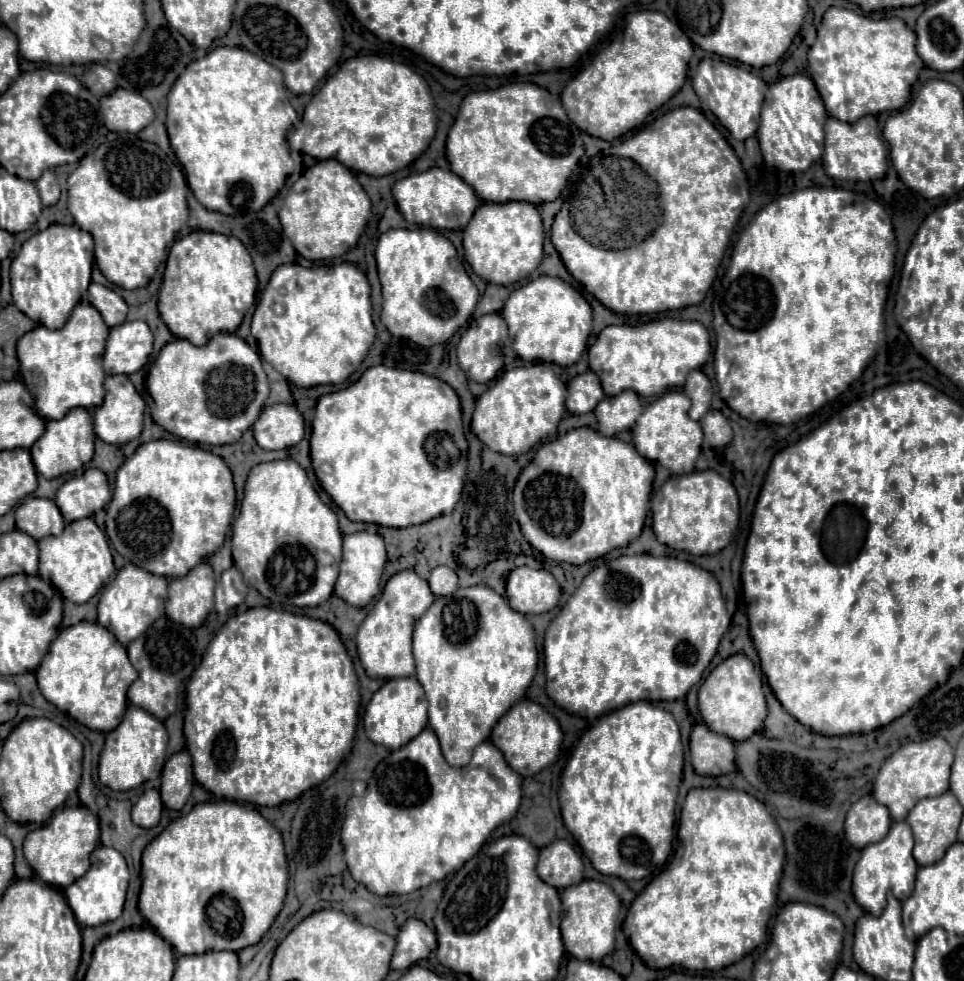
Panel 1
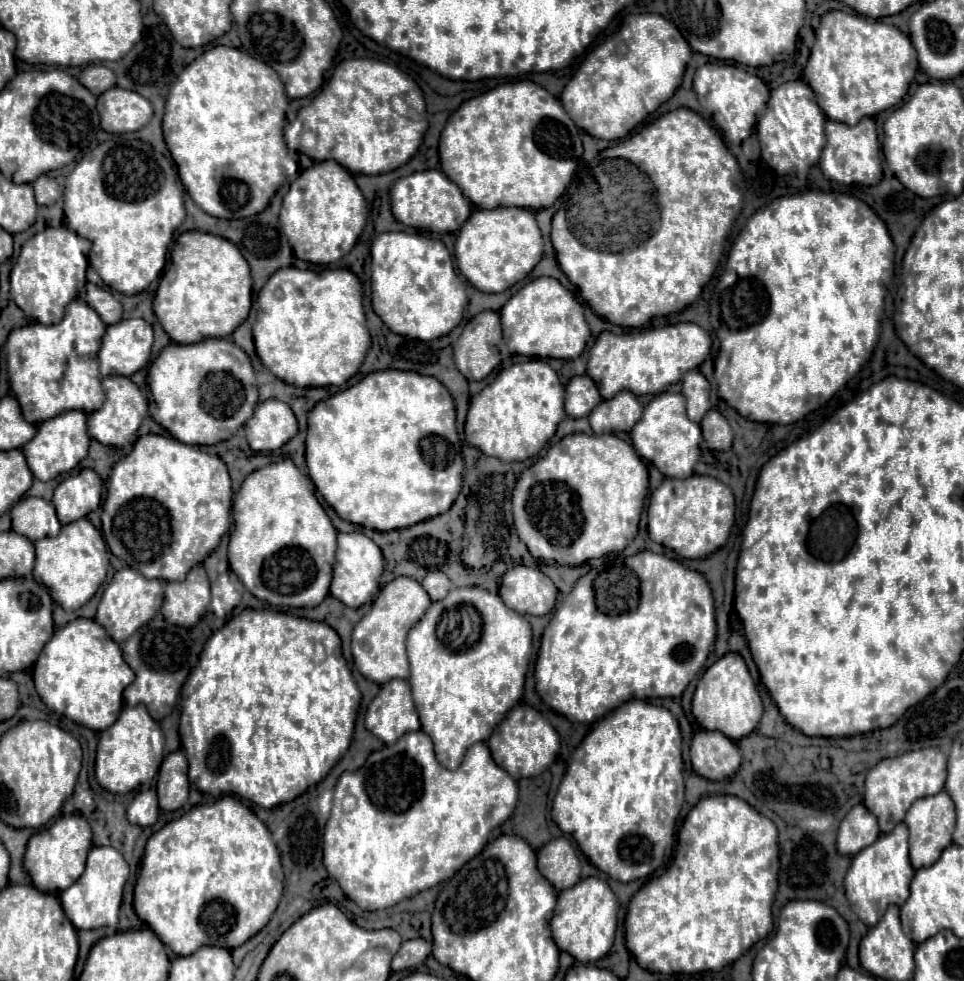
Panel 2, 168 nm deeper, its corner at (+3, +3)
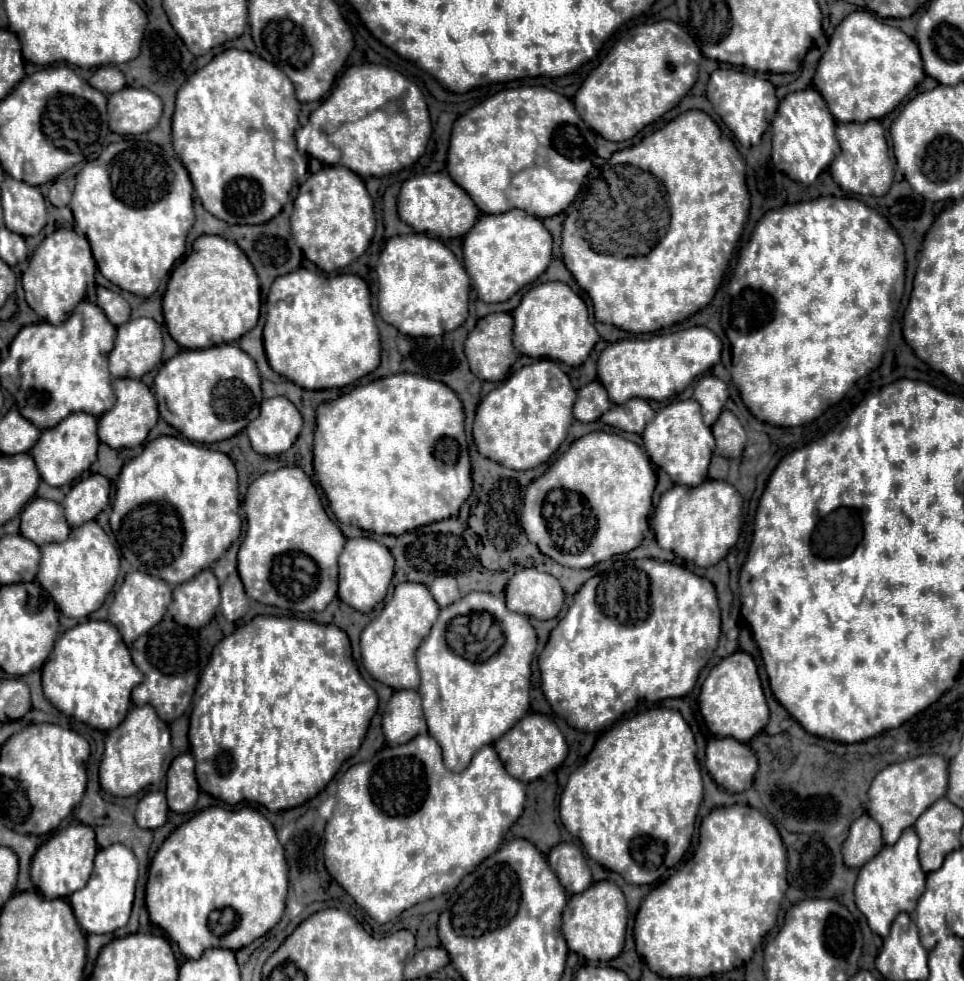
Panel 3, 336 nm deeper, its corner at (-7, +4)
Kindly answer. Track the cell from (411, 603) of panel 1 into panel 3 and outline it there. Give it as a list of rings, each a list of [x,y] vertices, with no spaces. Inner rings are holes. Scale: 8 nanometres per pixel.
[[[401,583],[395,587],[393,599],[385,603],[379,617],[375,617],[361,633],[363,667],[369,675],[393,689],[417,689],[419,669],[415,663],[415,649],[425,639],[425,633],[437,619],[439,605],[433,601],[429,589],[421,583]]]

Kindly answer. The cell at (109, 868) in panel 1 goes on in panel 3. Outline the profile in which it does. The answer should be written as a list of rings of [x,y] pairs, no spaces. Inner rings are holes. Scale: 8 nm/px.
[[[115,843],[111,847],[99,849],[87,885],[69,897],[81,929],[85,929],[85,933],[113,933],[125,927],[131,915],[135,883],[137,883],[137,857],[129,847]]]

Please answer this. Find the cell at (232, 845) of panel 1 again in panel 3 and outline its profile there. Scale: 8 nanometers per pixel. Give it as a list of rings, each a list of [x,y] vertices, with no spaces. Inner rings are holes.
[[[207,807],[177,827],[155,853],[149,867],[145,903],[149,919],[179,945],[185,957],[197,959],[209,947],[237,951],[253,943],[257,937],[263,937],[285,911],[287,883],[283,845],[279,843],[273,825],[257,809]]]

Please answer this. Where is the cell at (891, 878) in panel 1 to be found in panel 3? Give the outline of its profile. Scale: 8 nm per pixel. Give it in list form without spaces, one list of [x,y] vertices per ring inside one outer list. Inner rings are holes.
[[[913,827],[905,829],[901,839],[895,845],[885,845],[871,861],[867,861],[859,869],[859,877],[855,883],[855,903],[859,911],[867,917],[869,927],[873,933],[887,937],[889,925],[897,913],[907,911],[911,913],[917,905],[917,899],[925,891],[925,873],[919,865],[917,857],[919,837]]]

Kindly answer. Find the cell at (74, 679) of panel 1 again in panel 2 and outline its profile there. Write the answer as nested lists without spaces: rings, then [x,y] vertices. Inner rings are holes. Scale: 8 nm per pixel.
[[[77,618],[55,630],[33,668],[35,690],[45,706],[95,732],[101,732],[115,722],[123,708],[121,694],[133,678],[135,674],[125,664],[119,644],[103,626],[87,618]]]

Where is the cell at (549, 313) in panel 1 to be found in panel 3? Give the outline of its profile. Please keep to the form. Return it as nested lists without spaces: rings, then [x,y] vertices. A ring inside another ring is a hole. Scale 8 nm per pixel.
[[[555,281],[531,287],[511,315],[515,321],[513,345],[519,353],[529,357],[545,357],[577,367],[589,357],[591,349],[599,341],[599,333],[589,321],[585,301],[567,283]]]

